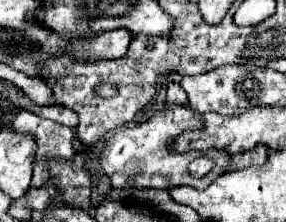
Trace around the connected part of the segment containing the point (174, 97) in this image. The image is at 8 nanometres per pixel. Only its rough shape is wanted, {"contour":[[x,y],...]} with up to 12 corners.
{"contour":[[170,73],[166,103],[186,105],[180,75]]}

